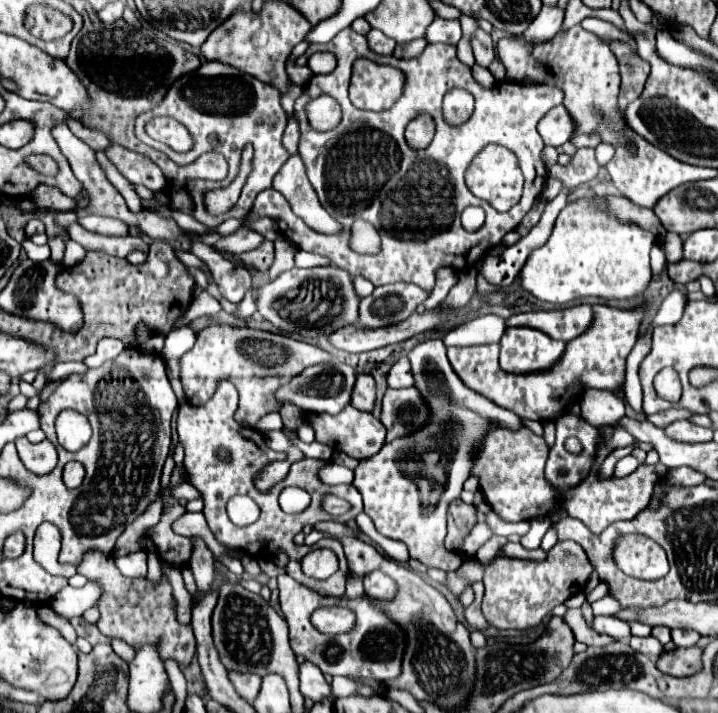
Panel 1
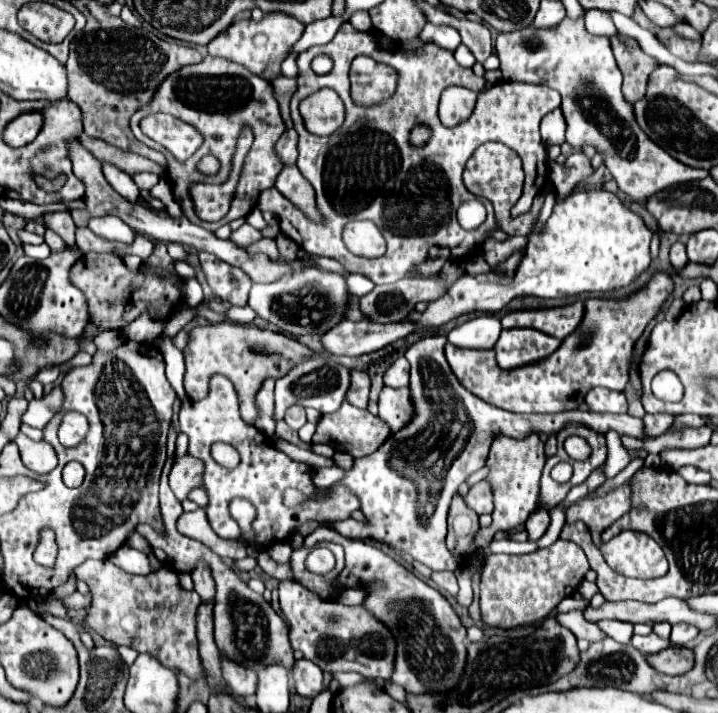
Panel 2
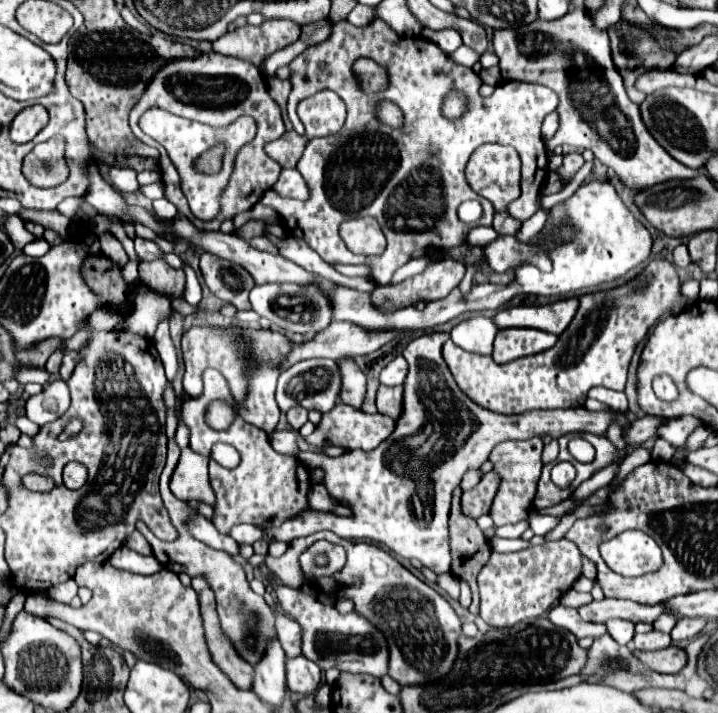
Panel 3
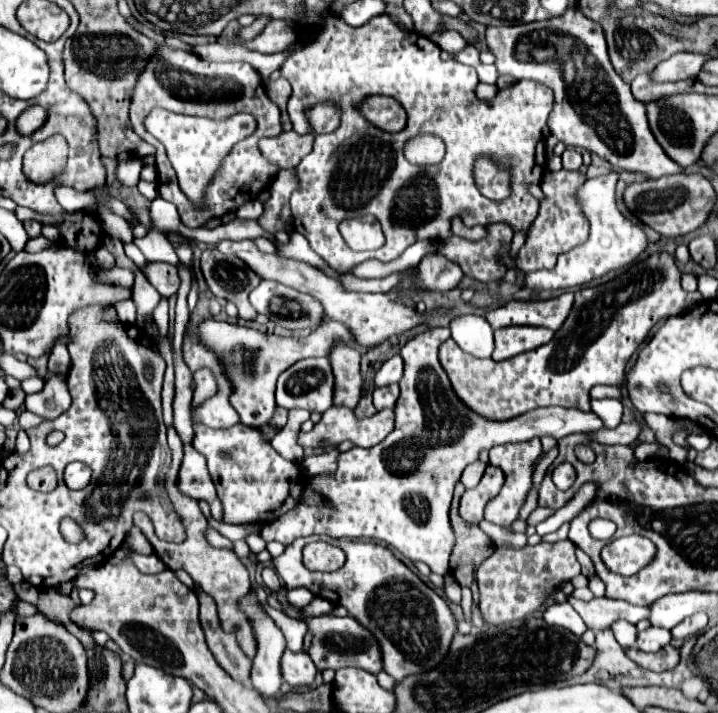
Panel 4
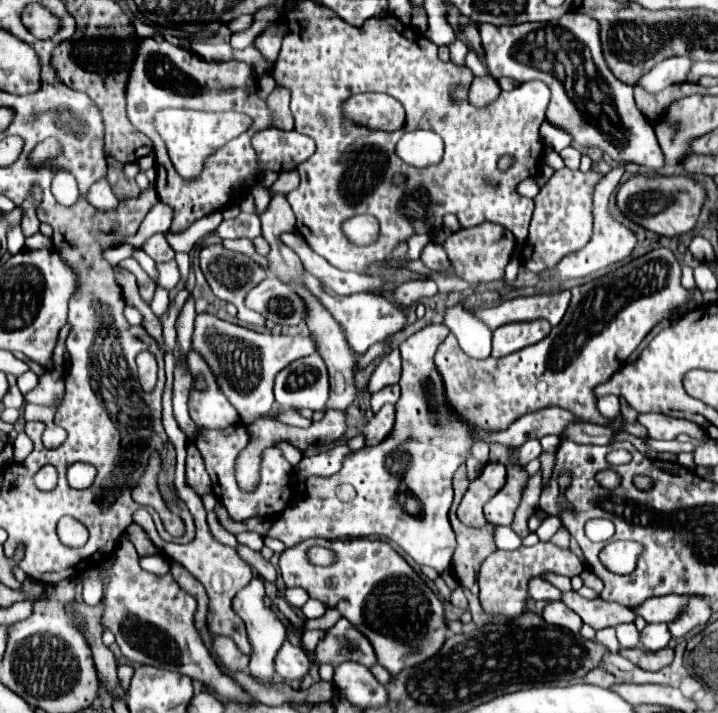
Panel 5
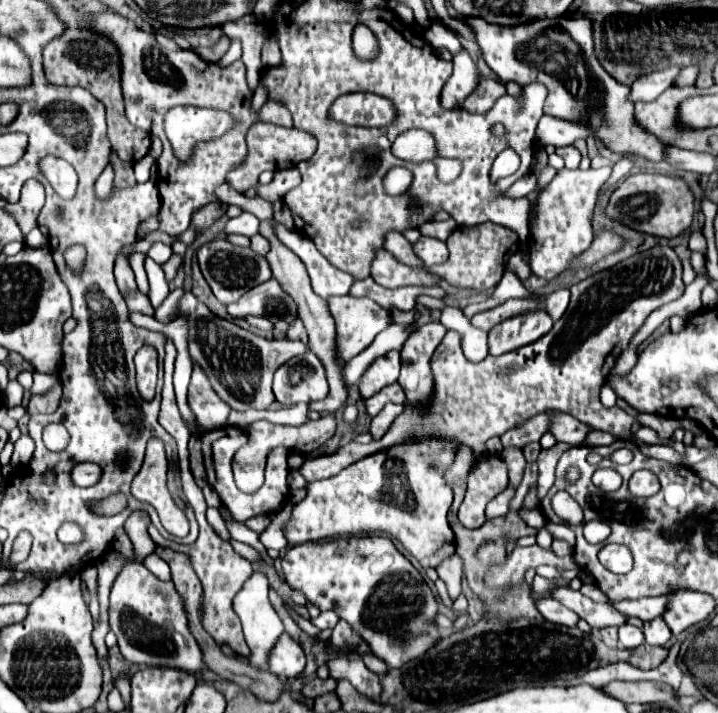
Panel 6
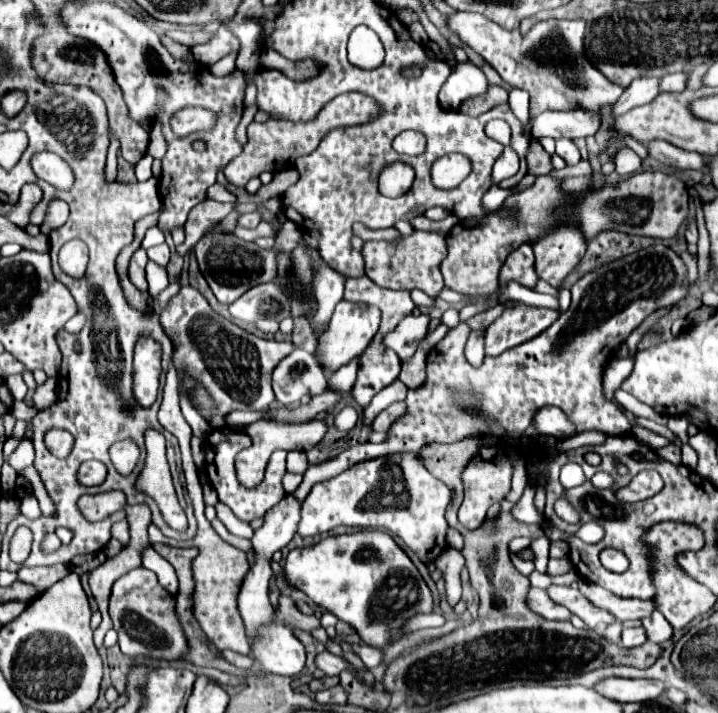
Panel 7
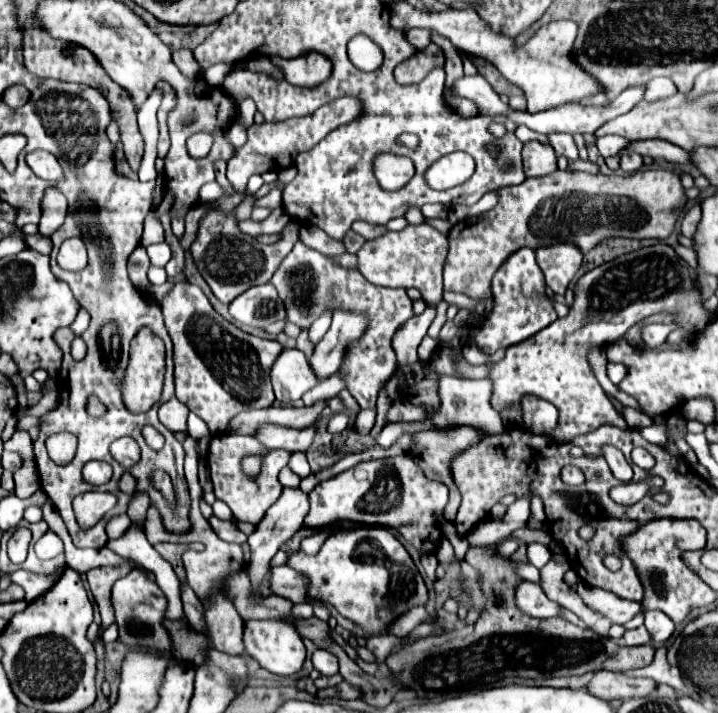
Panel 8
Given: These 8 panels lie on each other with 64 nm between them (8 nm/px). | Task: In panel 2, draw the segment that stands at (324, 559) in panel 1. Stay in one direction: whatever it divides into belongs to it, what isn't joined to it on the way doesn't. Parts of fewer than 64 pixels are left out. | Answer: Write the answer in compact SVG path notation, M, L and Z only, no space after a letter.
M312 548L306 560L306 566L312 572L320 572L320 574L330 572L334 568L334 556L328 548Z

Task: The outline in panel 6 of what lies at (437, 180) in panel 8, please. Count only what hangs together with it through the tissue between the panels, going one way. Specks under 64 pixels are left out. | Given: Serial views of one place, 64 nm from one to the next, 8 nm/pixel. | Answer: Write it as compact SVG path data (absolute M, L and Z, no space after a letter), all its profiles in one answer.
M438 158L436 160L436 176L440 182L452 182L460 176L460 172L462 172L460 160L452 160L452 158Z

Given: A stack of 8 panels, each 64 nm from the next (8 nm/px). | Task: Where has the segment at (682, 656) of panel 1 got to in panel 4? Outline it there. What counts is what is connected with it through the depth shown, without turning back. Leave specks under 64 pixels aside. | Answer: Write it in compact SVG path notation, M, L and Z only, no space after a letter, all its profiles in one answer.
M666 646L662 652L656 652L656 654L630 648L630 650L626 650L626 654L628 654L628 658L634 660L638 666L642 666L642 668L646 668L646 670L652 670L652 672L672 670L672 668L678 664L678 660L680 660L678 650L676 650L674 646Z

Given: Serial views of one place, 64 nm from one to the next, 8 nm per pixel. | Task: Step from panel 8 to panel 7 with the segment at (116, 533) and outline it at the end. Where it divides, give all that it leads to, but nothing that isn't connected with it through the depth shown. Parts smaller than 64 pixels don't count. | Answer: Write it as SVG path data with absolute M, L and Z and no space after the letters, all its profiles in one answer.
M126 518L120 520L120 522L116 522L116 524L112 526L112 538L118 538L120 542L128 544L128 540L130 540L130 530L128 530L128 520L126 520Z

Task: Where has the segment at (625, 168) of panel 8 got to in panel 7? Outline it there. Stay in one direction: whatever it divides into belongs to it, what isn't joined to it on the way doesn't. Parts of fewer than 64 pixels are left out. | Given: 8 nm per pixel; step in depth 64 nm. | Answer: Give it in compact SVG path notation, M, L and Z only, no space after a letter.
M630 148L618 150L614 162L616 162L616 172L618 172L618 174L634 174L634 172L638 172L640 166L642 166L640 156L638 156L636 152L632 152Z

